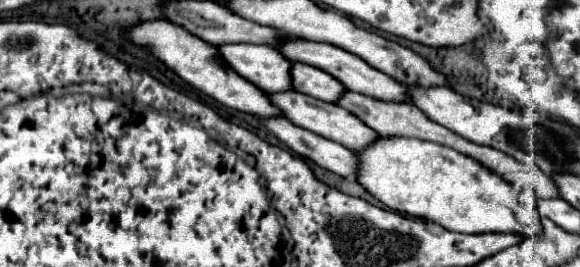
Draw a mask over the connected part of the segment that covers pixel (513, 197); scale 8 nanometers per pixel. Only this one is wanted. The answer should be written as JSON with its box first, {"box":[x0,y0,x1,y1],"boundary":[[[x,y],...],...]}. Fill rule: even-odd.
{"box":[357,137,543,237],"boundary":[[[383,137],[369,149],[357,151],[357,155],[357,181],[393,211],[431,219],[457,233],[515,233],[525,237],[543,233],[533,189],[515,189],[499,175],[489,173],[479,161],[451,147],[405,137]],[[523,197],[529,197],[529,205],[523,203]]]}

